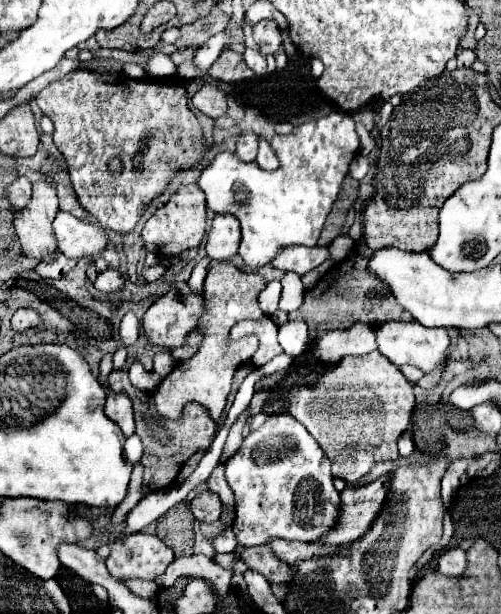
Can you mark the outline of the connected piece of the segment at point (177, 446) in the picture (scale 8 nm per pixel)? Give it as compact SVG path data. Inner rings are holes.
M127 358L125 368L121 372L113 370L109 376L109 384L117 386L117 392L125 392L131 402L133 402L133 412L135 412L135 424L137 424L137 434L143 440L145 446L145 454L141 458L141 464L145 466L145 476L143 476L143 486L147 492L155 492L161 488L167 488L175 482L181 466L199 450L207 452L215 440L215 424L209 418L207 410L201 408L199 404L189 404L179 420L161 420L161 416L155 410L155 402L151 394L145 394L141 390L137 390L127 376L127 368L131 366L131 358Z

